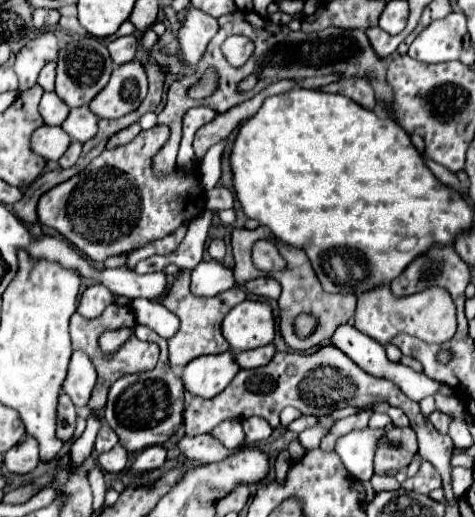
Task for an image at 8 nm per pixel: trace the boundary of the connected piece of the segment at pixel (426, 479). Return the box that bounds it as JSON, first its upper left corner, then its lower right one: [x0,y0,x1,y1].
[413,461,441,493]

